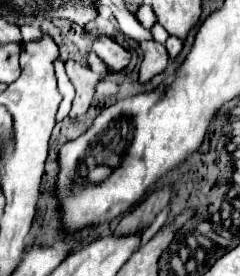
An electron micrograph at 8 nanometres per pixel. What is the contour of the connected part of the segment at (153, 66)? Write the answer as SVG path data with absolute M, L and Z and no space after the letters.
M148 39L144 43L140 43L140 49L142 49L142 65L140 65L140 83L146 83L150 81L154 75L162 73L168 65L168 51L162 43L156 43L154 39Z

